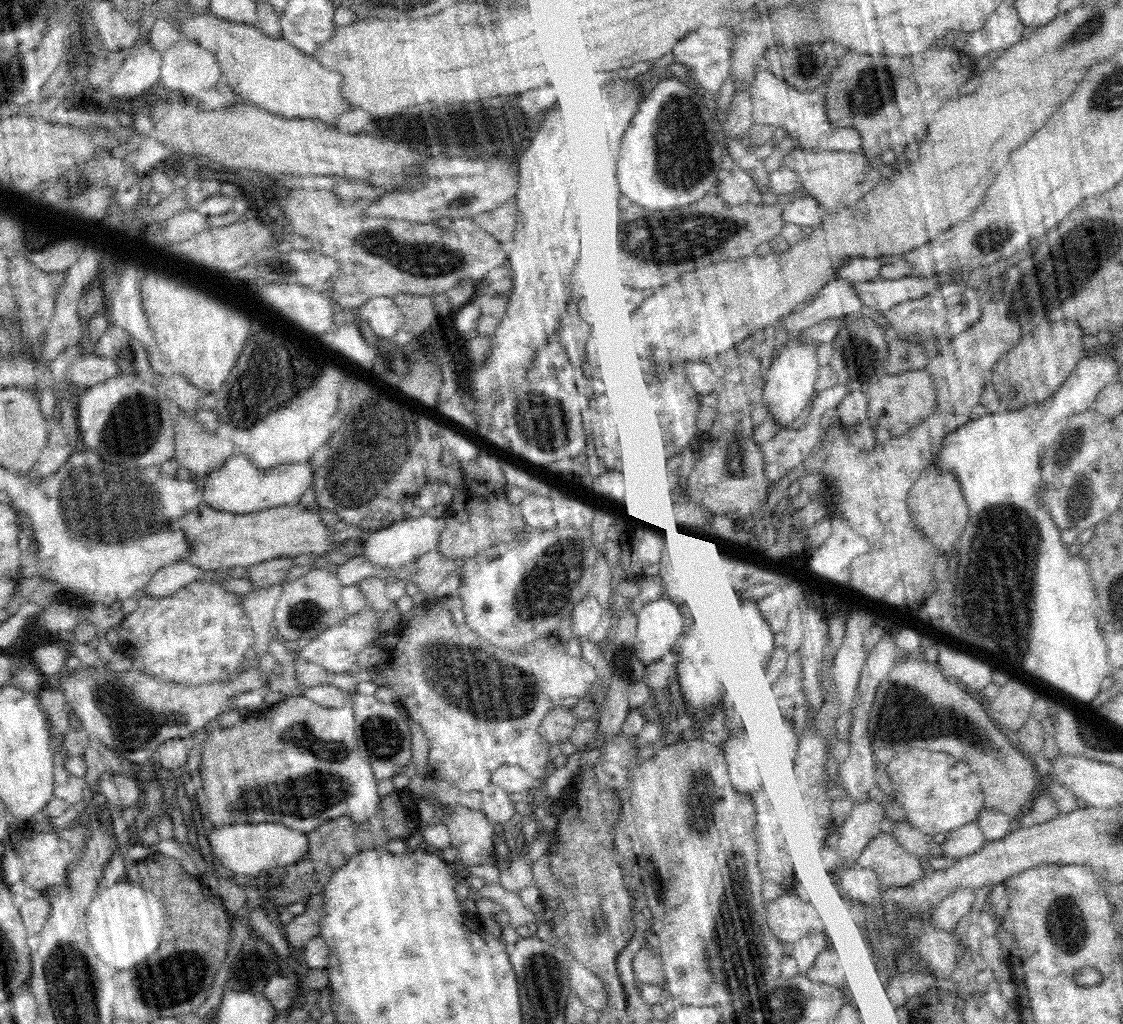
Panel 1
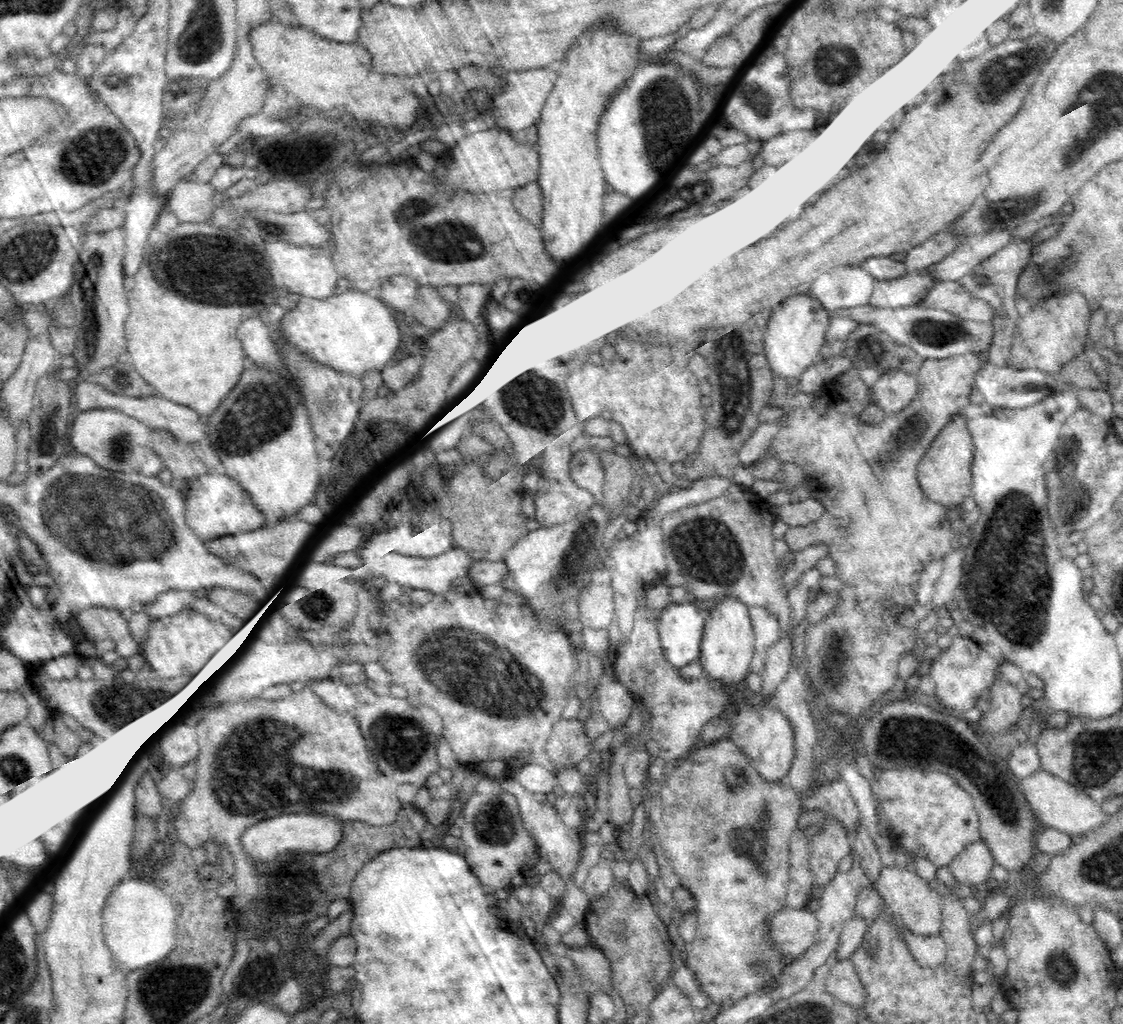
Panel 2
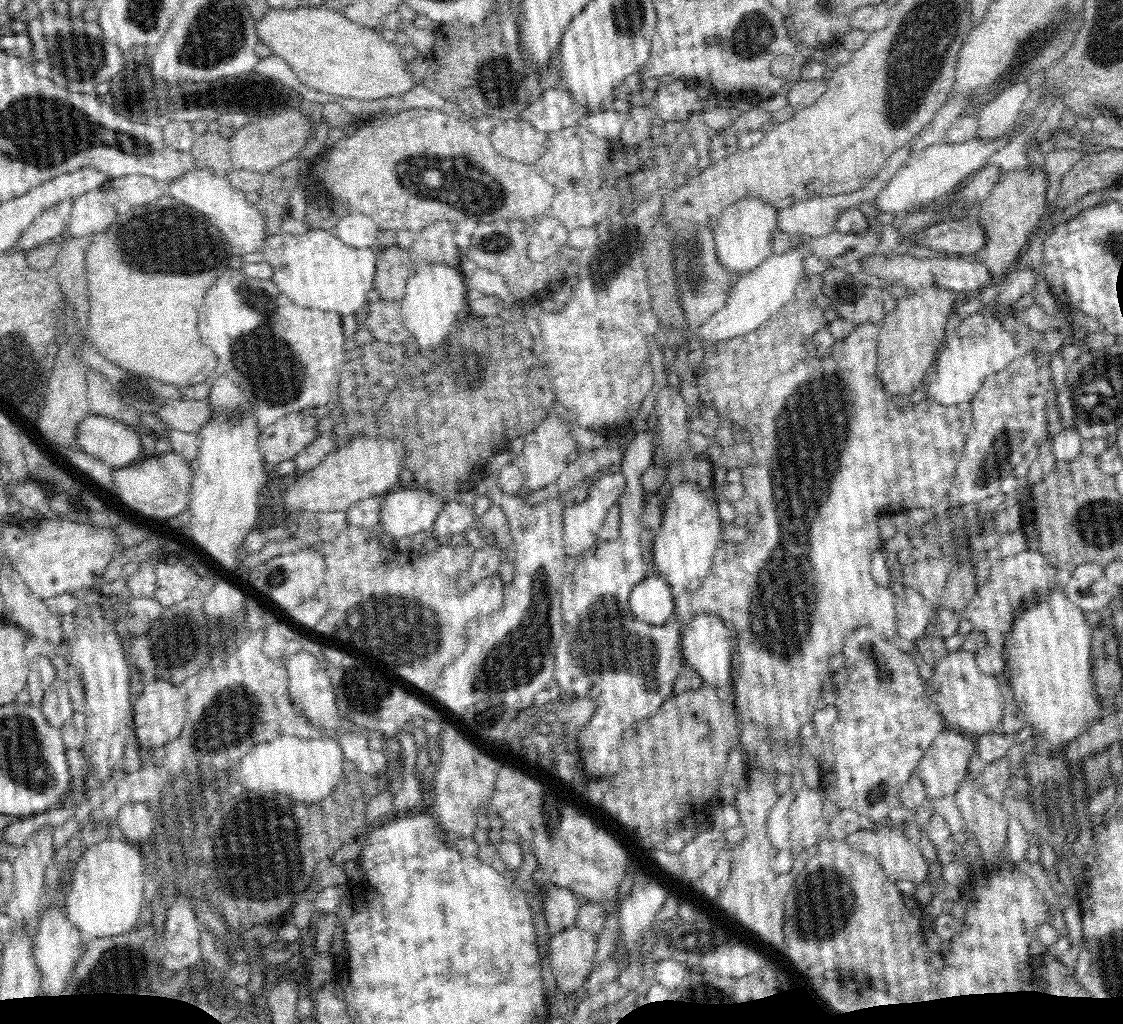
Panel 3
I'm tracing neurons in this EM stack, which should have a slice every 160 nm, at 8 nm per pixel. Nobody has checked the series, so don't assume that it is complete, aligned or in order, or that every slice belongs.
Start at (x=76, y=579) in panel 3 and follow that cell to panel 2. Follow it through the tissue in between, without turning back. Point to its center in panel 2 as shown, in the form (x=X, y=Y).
(x=108, y=538)

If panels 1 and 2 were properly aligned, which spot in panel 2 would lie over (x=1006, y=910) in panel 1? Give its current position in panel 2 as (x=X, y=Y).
(x=1003, y=943)

